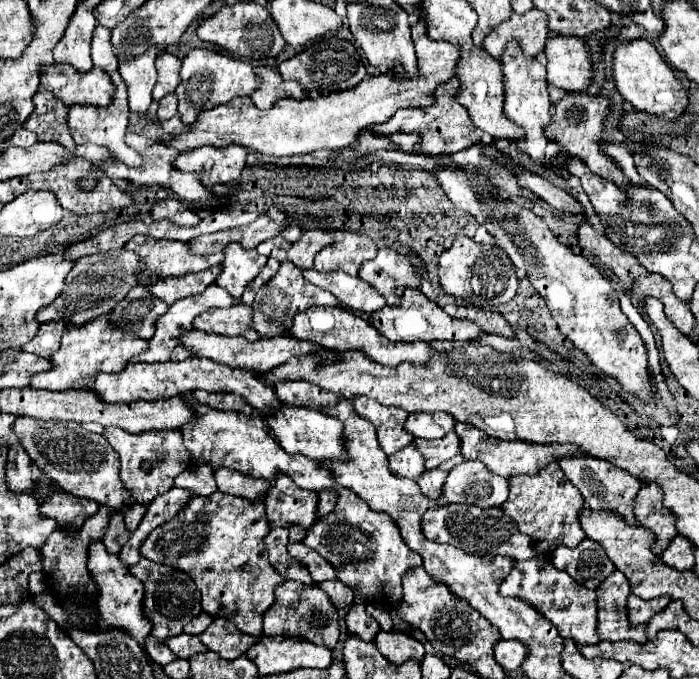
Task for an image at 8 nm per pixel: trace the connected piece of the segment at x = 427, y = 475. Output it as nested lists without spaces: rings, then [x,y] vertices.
[[[461,454],[453,456],[449,462],[433,468],[433,470],[423,470],[423,474],[417,478],[417,486],[419,490],[429,498],[429,500],[439,500],[443,496],[443,484],[447,474],[451,472],[453,466],[465,462],[465,458]]]

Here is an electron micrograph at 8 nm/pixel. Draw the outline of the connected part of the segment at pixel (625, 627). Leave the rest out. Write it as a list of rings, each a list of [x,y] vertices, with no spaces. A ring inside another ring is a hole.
[[[615,570],[607,580],[597,588],[597,606],[599,606],[599,636],[609,642],[617,640],[635,640],[647,642],[645,626],[631,626],[627,618],[627,598],[631,588],[623,572]]]

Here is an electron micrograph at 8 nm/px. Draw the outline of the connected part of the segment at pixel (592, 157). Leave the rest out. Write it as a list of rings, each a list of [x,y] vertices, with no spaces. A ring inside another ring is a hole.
[[[567,92],[559,102],[553,104],[555,112],[551,116],[551,122],[545,126],[545,136],[551,142],[559,142],[561,150],[571,156],[583,160],[591,172],[613,180],[617,186],[627,188],[631,186],[629,178],[617,168],[613,160],[607,158],[607,154],[601,150],[601,138],[603,138],[603,122],[611,114],[611,102],[607,96],[589,96],[579,92]]]

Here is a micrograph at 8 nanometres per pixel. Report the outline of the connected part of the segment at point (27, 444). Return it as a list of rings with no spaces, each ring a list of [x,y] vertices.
[[[17,418],[15,428],[21,446],[29,454],[31,462],[45,472],[61,490],[95,500],[111,510],[123,510],[131,506],[131,492],[119,478],[119,456],[101,434],[87,432],[77,422],[41,422],[33,418]]]

